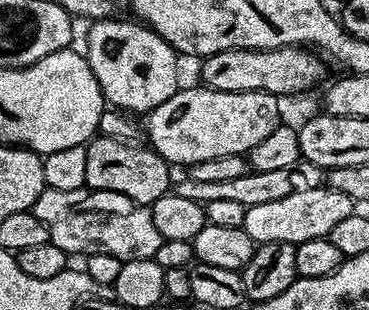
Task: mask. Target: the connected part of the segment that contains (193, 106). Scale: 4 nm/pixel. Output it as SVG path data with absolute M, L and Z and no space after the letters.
M196 84L190 90L178 89L171 100L163 100L159 108L150 110L147 115L149 121L148 145L157 151L159 157L174 167L188 168L199 164L203 160L215 160L219 156L235 156L236 154L248 155L255 144L259 144L282 121L281 106L278 95L266 94L264 90L259 92L219 92L211 90L204 84Z

